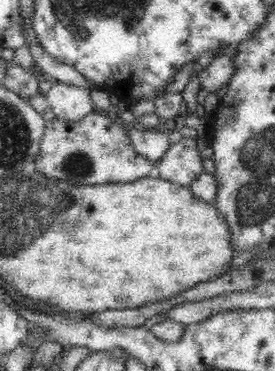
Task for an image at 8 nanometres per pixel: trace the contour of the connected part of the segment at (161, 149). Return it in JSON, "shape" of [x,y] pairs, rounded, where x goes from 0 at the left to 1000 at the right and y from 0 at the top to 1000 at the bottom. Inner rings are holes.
{"shape":[[[495,332],[458,337],[480,396],[549,439],[585,437],[618,402],[604,358],[520,348]]]}

